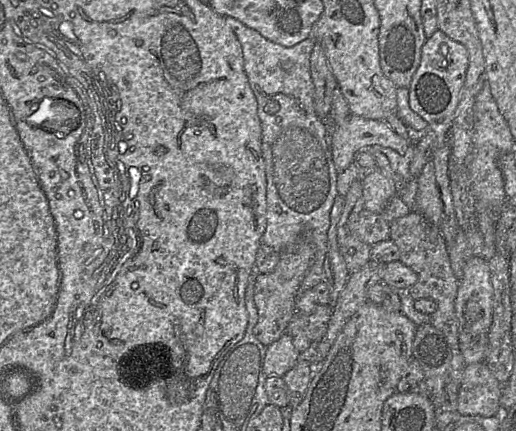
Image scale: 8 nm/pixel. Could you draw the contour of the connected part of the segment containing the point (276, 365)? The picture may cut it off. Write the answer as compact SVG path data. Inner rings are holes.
M284 332L277 341L266 347L263 372L266 377L283 377L299 359L292 336Z

